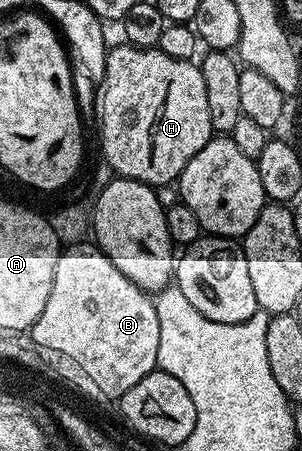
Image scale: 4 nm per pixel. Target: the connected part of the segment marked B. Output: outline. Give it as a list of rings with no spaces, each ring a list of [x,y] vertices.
[[[84,247],[61,251],[50,298],[33,322],[30,337],[37,346],[59,349],[79,361],[105,398],[119,398],[157,367],[160,323],[156,301],[122,274],[99,247]]]

